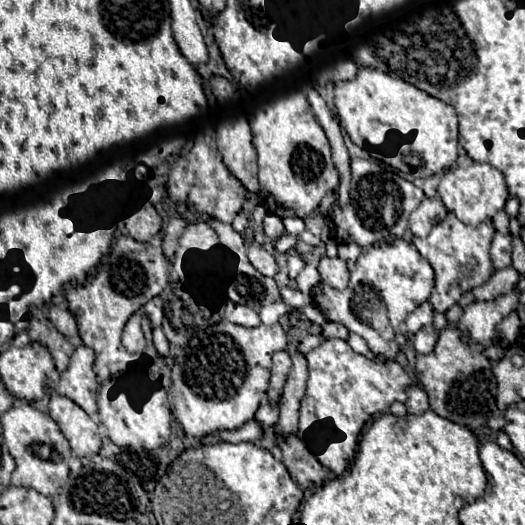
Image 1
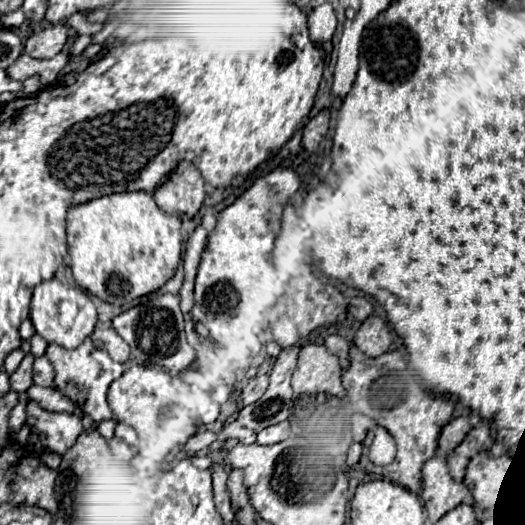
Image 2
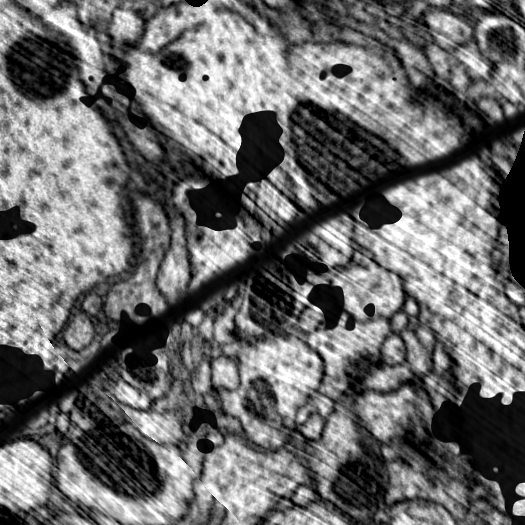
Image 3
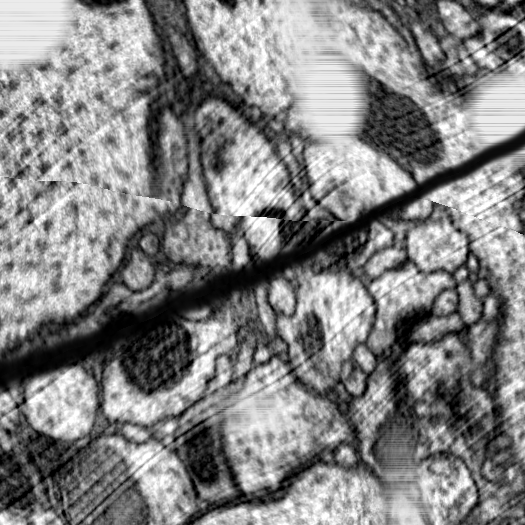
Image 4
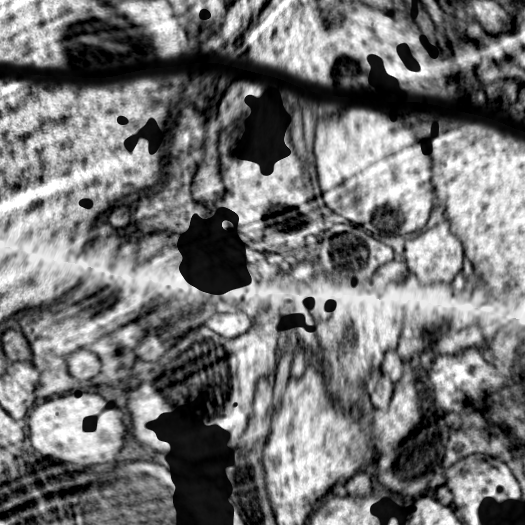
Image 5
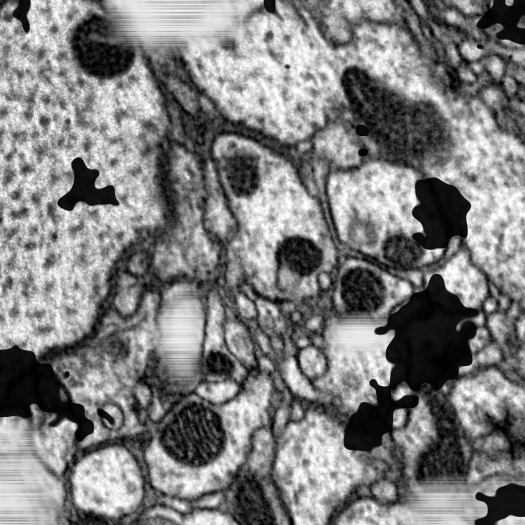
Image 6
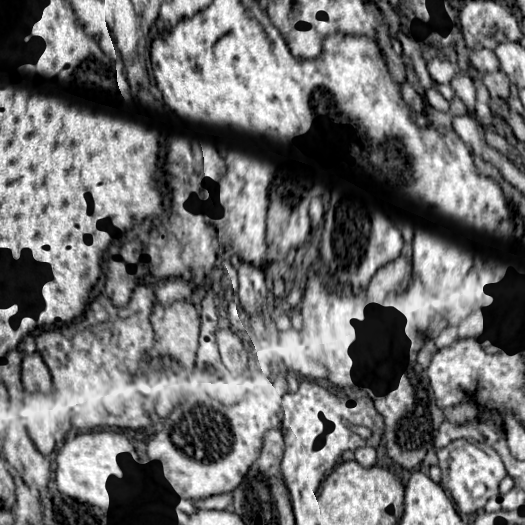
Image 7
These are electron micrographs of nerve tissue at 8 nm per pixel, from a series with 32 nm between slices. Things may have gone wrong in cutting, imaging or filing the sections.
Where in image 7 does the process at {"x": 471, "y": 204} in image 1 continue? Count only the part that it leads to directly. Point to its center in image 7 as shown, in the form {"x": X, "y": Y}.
{"x": 443, "y": 253}

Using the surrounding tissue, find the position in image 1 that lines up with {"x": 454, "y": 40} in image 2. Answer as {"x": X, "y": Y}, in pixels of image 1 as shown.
{"x": 59, "y": 0}

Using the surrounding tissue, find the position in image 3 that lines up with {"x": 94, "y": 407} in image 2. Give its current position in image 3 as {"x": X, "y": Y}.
{"x": 338, "y": 383}

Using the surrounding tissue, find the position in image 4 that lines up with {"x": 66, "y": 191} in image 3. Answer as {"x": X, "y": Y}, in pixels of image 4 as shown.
{"x": 106, "y": 93}

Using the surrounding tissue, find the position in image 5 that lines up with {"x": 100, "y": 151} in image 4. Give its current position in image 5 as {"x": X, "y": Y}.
{"x": 106, "y": 157}

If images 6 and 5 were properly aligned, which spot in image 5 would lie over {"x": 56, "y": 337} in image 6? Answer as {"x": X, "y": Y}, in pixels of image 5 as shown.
{"x": 34, "y": 291}

